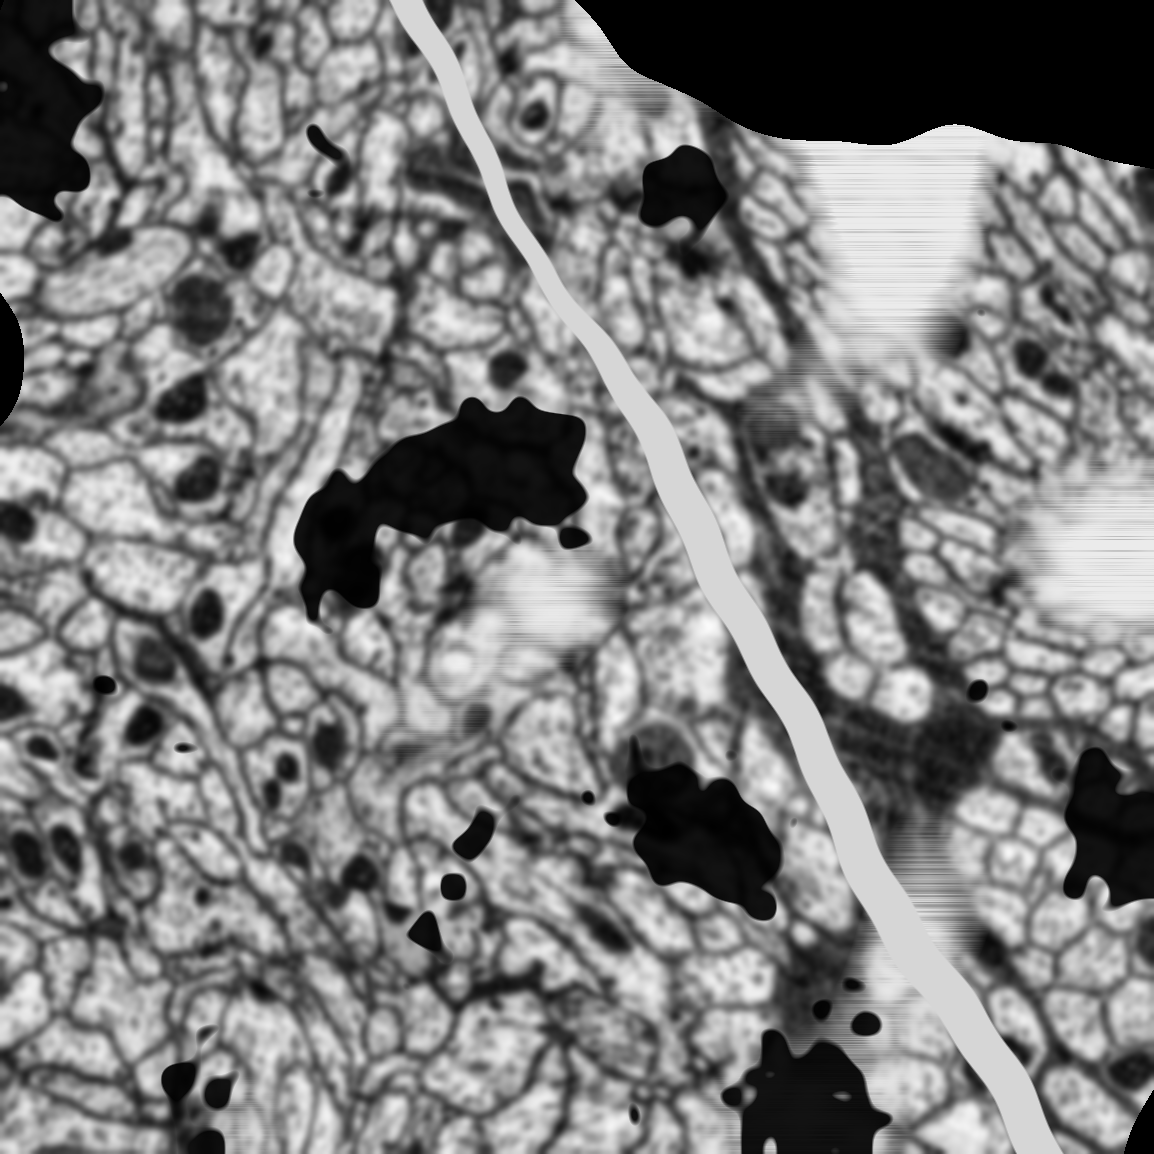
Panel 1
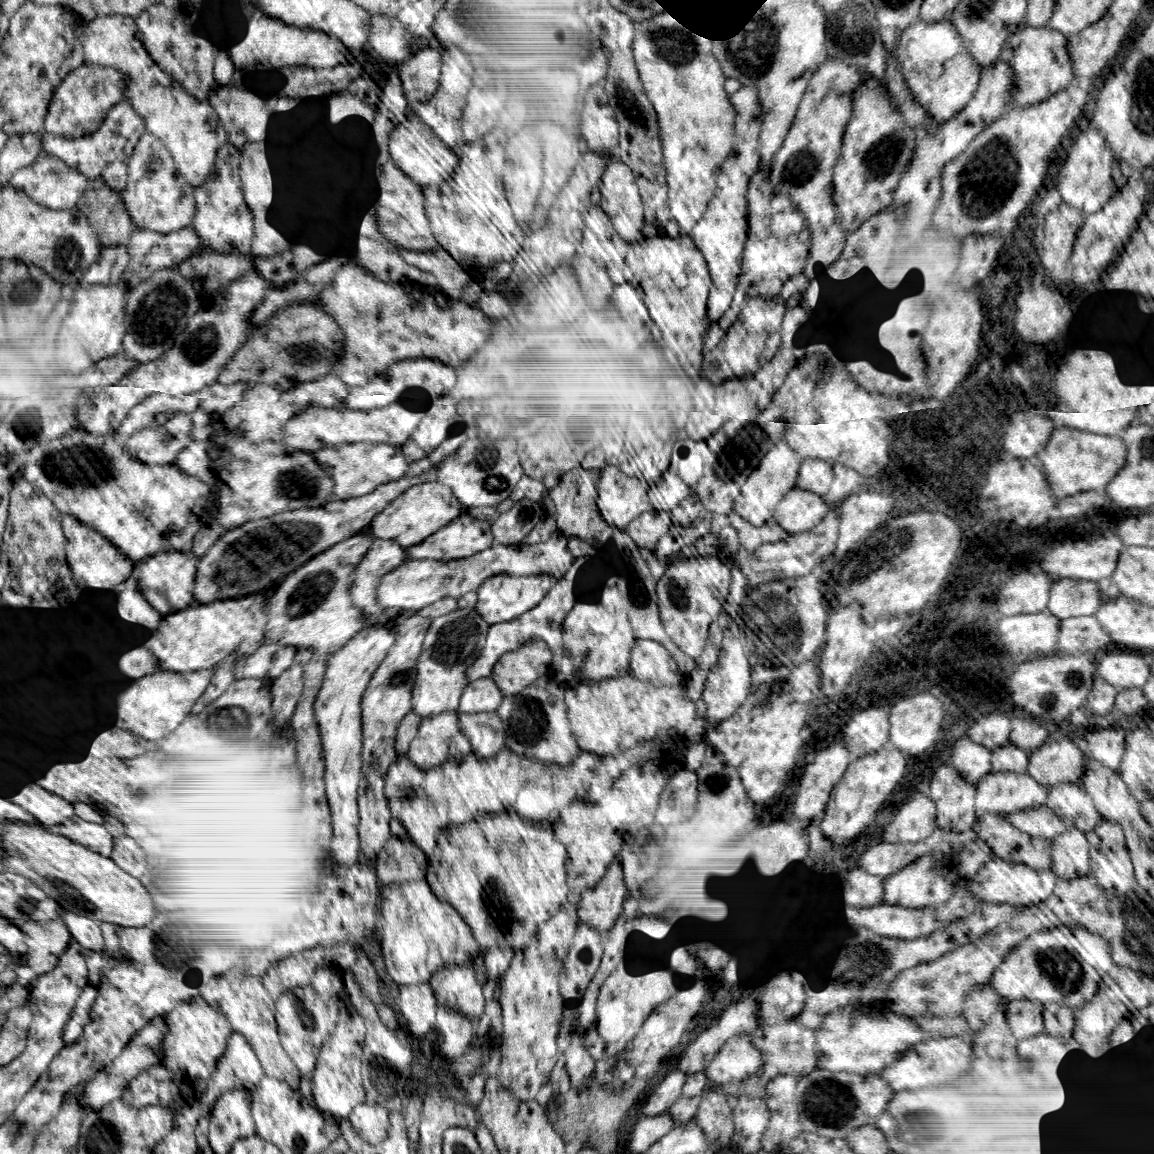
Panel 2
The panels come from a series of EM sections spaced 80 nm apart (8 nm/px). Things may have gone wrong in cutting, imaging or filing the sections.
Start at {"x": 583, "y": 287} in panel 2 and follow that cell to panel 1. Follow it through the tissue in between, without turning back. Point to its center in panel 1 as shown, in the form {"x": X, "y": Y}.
{"x": 382, "y": 1032}

